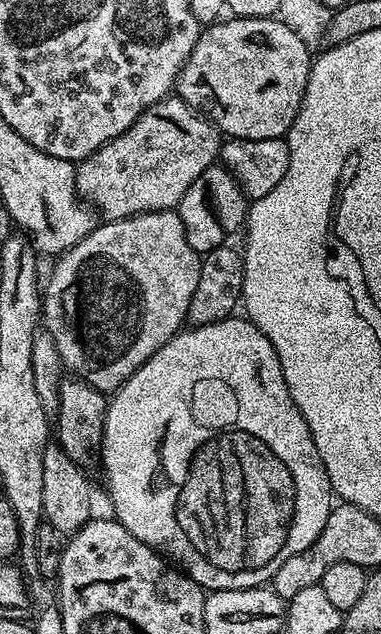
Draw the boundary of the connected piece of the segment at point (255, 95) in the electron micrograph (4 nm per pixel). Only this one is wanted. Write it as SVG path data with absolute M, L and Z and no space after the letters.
M230 16L202 28L201 38L195 43L187 63L177 76L175 93L202 117L212 121L226 138L243 141L281 139L293 126L303 101L311 64L309 51L310 46L276 16Z

